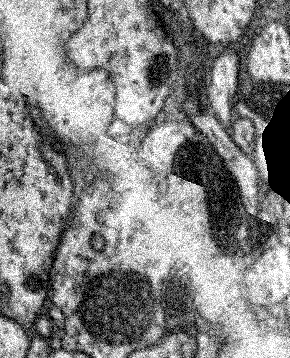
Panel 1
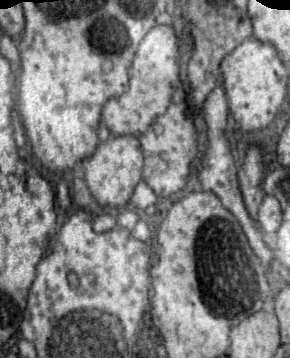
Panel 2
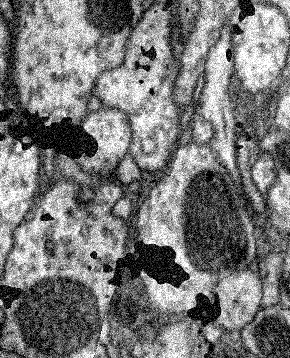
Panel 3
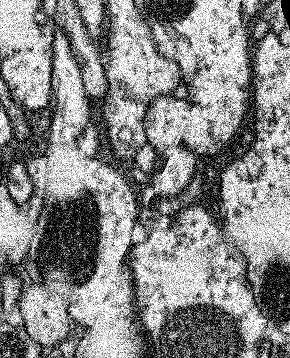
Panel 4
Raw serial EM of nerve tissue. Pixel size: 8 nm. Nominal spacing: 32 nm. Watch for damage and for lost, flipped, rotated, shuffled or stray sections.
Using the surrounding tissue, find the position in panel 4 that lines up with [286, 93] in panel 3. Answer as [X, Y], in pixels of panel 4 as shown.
[0, 107]

